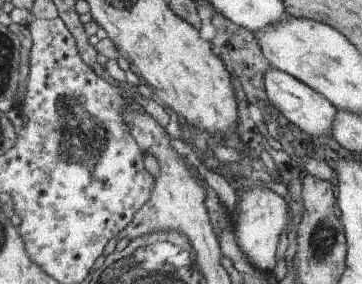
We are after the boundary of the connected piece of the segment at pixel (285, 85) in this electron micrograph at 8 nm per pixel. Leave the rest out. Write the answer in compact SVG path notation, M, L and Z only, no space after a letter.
M270 68L264 75L264 85L268 100L278 110L282 118L288 118L288 122L297 126L301 131L316 139L321 135L327 135L332 131L337 108L326 100L321 94L311 90L306 84L289 76L286 72Z

